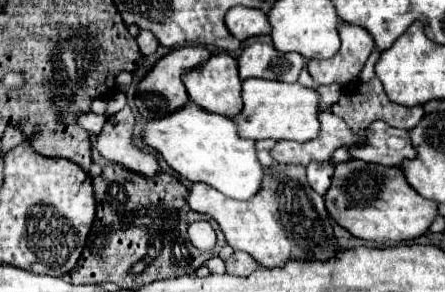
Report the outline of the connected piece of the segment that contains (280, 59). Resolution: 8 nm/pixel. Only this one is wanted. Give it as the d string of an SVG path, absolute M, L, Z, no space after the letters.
M254 42L246 46L238 58L240 78L266 78L266 80L282 80L296 82L298 74L304 66L304 58L296 52L280 54L272 44Z

